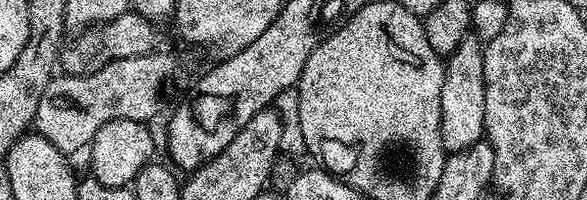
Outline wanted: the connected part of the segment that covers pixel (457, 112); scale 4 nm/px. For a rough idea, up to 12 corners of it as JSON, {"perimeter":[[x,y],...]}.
{"perimeter":[[484,46],[445,59],[440,136],[450,154],[483,137]]}

